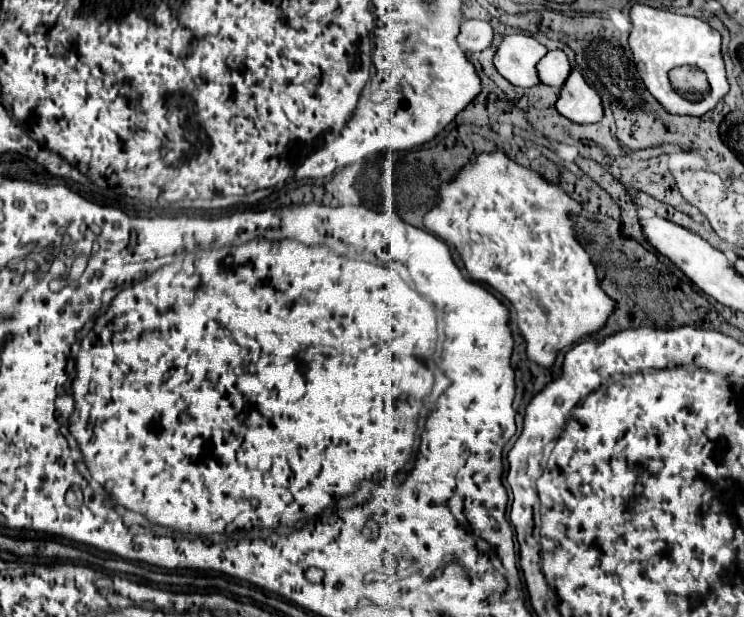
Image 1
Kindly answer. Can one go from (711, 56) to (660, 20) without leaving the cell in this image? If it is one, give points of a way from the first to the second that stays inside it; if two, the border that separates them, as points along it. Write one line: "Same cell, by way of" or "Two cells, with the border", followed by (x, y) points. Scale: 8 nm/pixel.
Same cell, by way of (710, 59)

